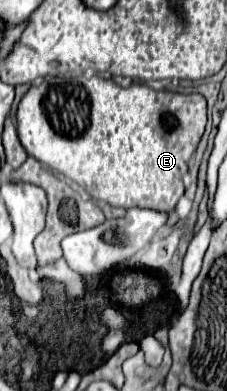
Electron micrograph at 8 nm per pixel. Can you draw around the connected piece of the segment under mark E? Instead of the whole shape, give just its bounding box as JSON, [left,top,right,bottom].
[18,76,206,214]

